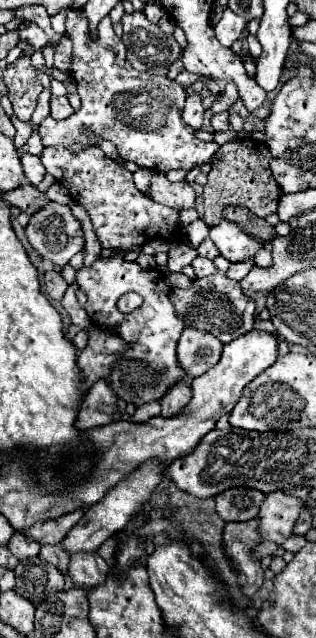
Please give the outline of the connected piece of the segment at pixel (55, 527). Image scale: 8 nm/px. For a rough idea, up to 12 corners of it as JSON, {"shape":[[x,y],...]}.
{"shape":[[84,509],[30,527],[40,545],[60,543]]}

